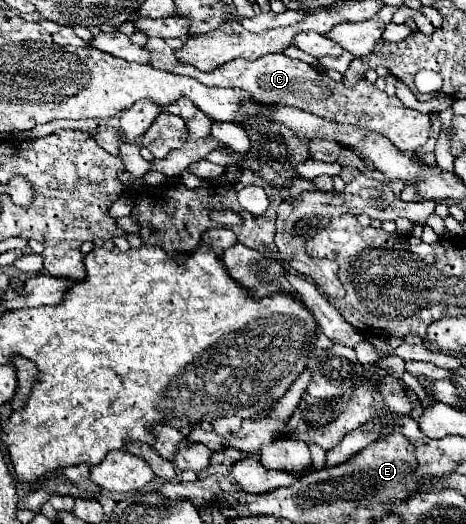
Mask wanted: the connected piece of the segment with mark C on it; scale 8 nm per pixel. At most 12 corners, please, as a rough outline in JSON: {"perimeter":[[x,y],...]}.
{"perimeter":[[148,38],[150,66],[206,86],[244,88],[328,120],[422,148],[430,116],[360,80],[346,88],[302,60],[236,58],[212,72]]}

